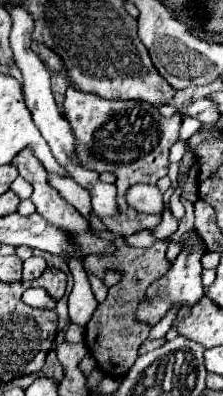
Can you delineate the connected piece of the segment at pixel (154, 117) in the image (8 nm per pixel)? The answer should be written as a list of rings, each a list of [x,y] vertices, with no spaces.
[[[72,87],[66,89],[64,117],[76,137],[76,155],[82,167],[104,173],[110,171],[116,177],[118,187],[118,215],[104,217],[102,223],[112,235],[132,235],[142,229],[152,229],[162,216],[136,213],[128,207],[124,193],[136,183],[156,185],[168,173],[168,151],[176,143],[180,131],[180,111],[170,119],[162,117],[156,107],[140,105],[138,101],[106,101],[92,93],[82,93]]]

